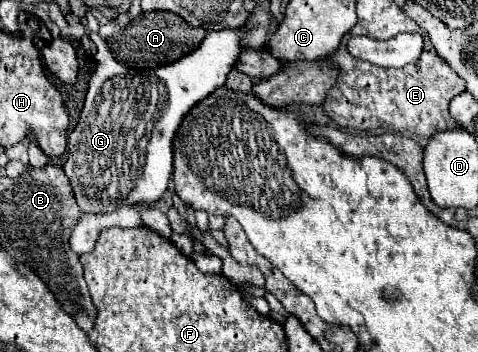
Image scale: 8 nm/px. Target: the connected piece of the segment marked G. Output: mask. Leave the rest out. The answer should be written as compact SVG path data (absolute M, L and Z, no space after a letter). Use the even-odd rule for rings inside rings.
M247 24L235 30L227 30L227 28L213 30L203 38L197 50L185 54L175 62L169 62L165 66L155 66L149 70L137 70L137 68L119 64L111 56L107 42L99 34L95 32L91 34L91 40L97 44L95 72L91 74L91 80L89 80L81 118L73 128L73 132L69 134L69 146L67 146L69 154L63 164L63 170L69 176L73 192L77 194L77 204L81 206L81 212L103 214L119 206L153 204L163 196L173 172L173 138L183 118L203 98L207 98L209 94L213 94L213 90L225 84L227 74L231 72L239 54L243 52L241 40L245 38L245 34L247 34Z

